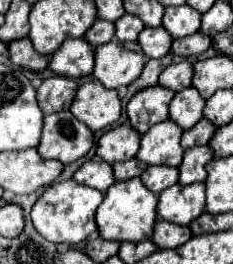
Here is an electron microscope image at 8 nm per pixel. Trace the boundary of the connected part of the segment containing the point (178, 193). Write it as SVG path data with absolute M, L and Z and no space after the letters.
M205 183L195 185L173 185L159 193L157 213L161 219L189 225L205 211Z

